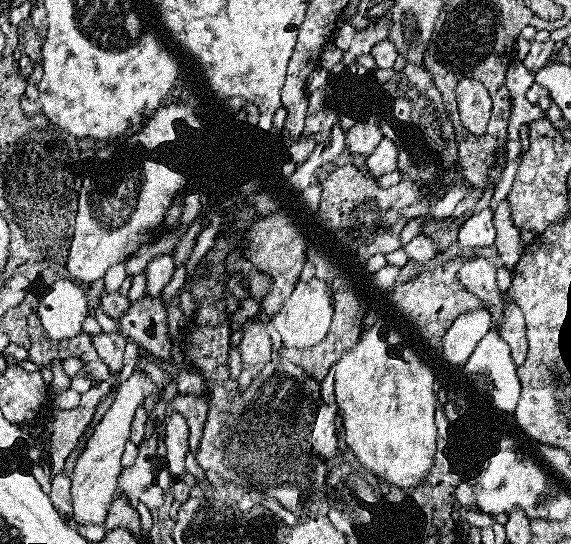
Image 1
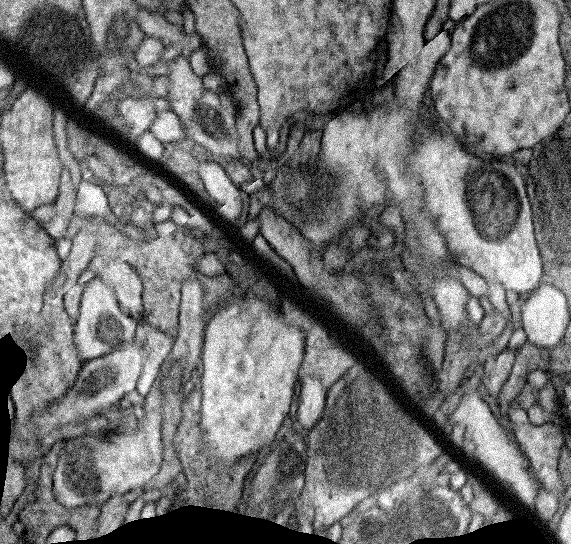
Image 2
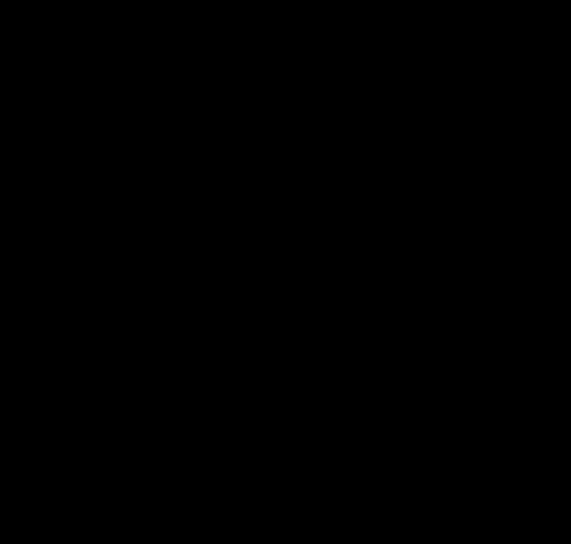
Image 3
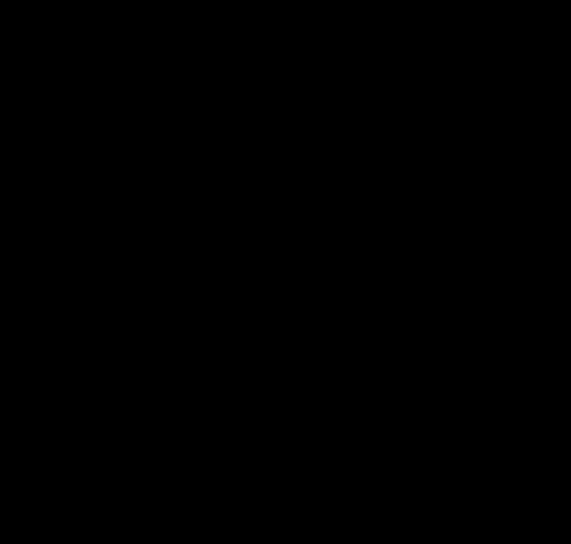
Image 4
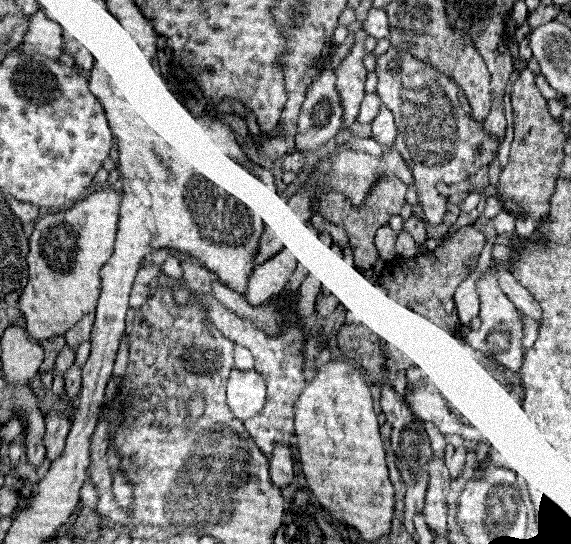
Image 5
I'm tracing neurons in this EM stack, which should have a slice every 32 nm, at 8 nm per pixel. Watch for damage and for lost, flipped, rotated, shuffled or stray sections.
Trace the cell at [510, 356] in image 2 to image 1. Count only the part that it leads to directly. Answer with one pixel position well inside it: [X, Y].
[110, 347]

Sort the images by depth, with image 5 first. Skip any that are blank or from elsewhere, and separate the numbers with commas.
5, 2, 1

